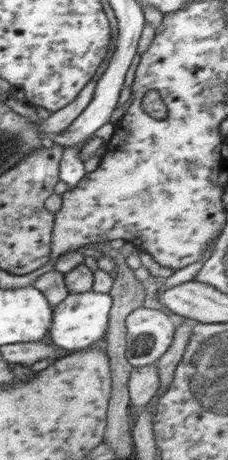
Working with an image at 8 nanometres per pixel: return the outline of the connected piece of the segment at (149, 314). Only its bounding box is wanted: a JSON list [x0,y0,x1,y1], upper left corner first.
[125,307,180,368]

